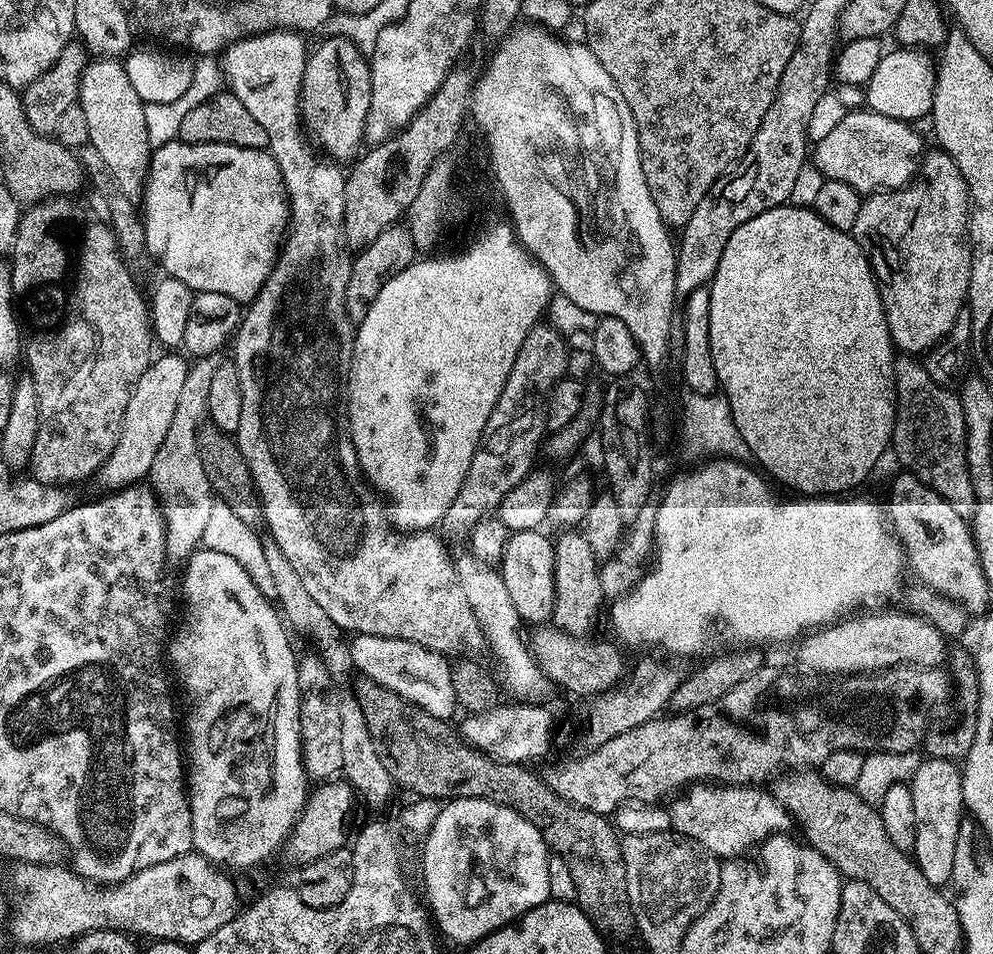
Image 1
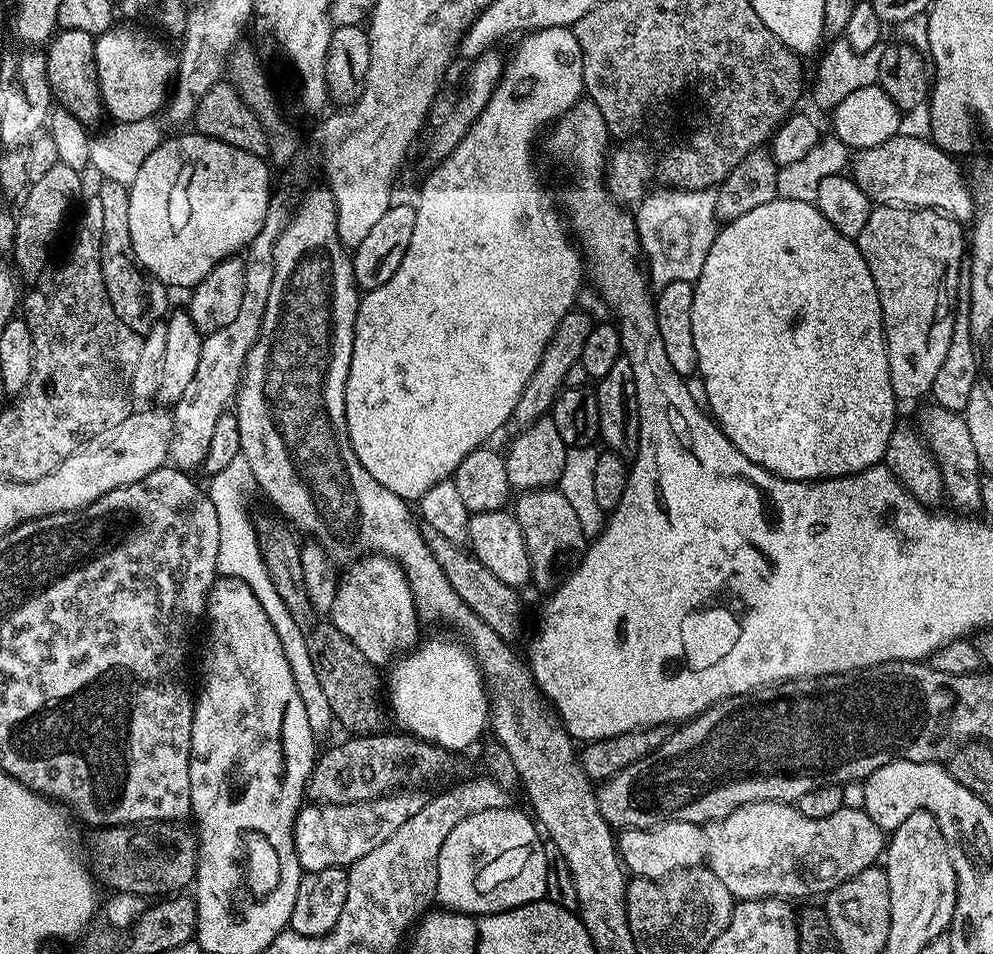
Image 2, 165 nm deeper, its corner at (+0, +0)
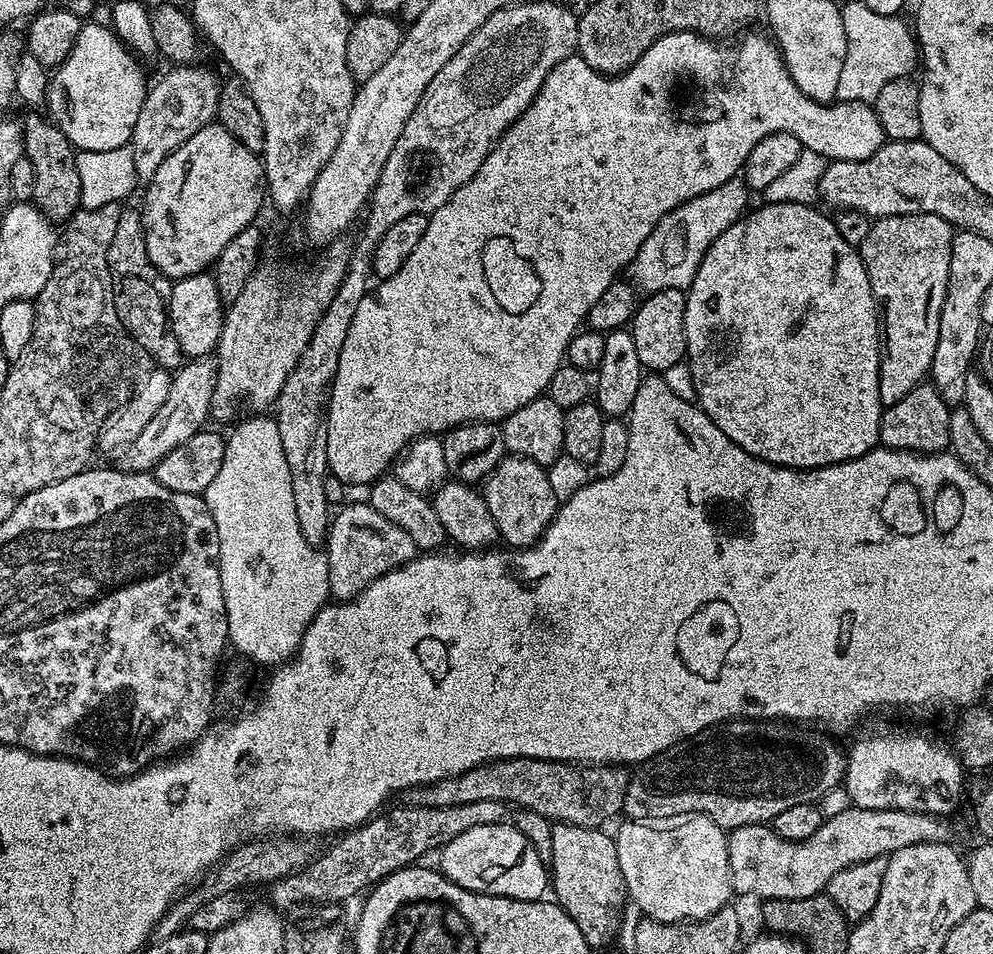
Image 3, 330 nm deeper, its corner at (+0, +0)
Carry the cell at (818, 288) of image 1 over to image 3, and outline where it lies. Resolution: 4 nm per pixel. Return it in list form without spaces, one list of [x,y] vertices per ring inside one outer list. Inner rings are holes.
[[[767,202],[761,203],[761,205],[761,208],[753,207],[747,214],[741,215],[740,219],[734,221],[726,231],[718,234],[718,238],[714,238],[710,250],[706,250],[706,254],[694,274],[694,282],[686,290],[686,318],[684,319],[686,346],[688,347],[686,362],[694,374],[695,403],[711,418],[714,426],[718,426],[718,430],[722,430],[722,434],[726,434],[726,438],[730,438],[730,442],[742,446],[742,450],[746,450],[751,456],[757,456],[758,459],[775,464],[778,468],[803,468],[807,470],[810,468],[825,468],[831,464],[841,464],[847,460],[857,460],[862,454],[871,452],[873,448],[880,444],[880,414],[882,411],[880,395],[878,394],[882,329],[876,299],[870,290],[870,278],[866,274],[866,266],[862,262],[857,245],[846,242],[846,238],[842,238],[842,234],[838,234],[835,219],[831,215],[829,217],[823,216],[816,209],[816,206],[812,204],[770,204]]]

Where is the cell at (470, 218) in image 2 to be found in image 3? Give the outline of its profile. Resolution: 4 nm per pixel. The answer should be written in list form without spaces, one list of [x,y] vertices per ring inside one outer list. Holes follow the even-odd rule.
[[[671,32],[655,40],[644,51],[642,58],[634,62],[634,66],[618,76],[603,75],[591,68],[578,54],[558,62],[558,66],[546,74],[546,82],[542,82],[542,90],[538,90],[534,102],[530,102],[527,110],[504,131],[482,166],[478,166],[478,174],[474,174],[466,186],[459,188],[439,210],[428,216],[426,234],[422,234],[410,258],[402,262],[402,270],[381,279],[362,298],[354,313],[354,322],[350,322],[346,342],[342,342],[342,354],[338,358],[338,370],[332,383],[332,397],[328,400],[326,458],[328,471],[335,479],[337,476],[344,484],[371,486],[395,465],[404,449],[420,436],[444,434],[460,424],[473,424],[475,420],[503,422],[507,416],[514,414],[514,410],[526,406],[526,402],[545,395],[550,378],[554,378],[560,365],[565,363],[569,342],[587,321],[590,306],[594,306],[594,302],[606,294],[608,287],[623,273],[620,271],[623,268],[625,271],[631,265],[642,242],[650,238],[650,230],[654,230],[654,226],[658,226],[658,222],[662,222],[670,210],[682,206],[682,202],[714,190],[722,186],[722,182],[737,179],[746,158],[750,158],[750,150],[754,150],[762,138],[775,132],[794,134],[801,149],[818,154],[829,162],[865,160],[884,145],[886,137],[875,107],[864,102],[836,102],[829,106],[806,98],[806,94],[798,90],[794,79],[788,76],[787,66],[773,37],[751,32],[744,34],[749,36],[741,35],[735,42],[721,42],[696,32]]]

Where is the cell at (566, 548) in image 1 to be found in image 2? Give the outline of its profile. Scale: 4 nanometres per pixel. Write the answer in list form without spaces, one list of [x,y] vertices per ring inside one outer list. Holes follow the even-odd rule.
[[[555,487],[522,492],[515,500],[514,515],[518,526],[522,526],[522,538],[526,538],[526,550],[530,554],[531,583],[537,584],[544,594],[551,594],[584,556],[586,537],[581,523],[573,507]]]

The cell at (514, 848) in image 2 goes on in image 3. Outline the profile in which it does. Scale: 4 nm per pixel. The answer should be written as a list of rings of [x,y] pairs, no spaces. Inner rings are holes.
[[[511,823],[474,826],[466,834],[458,834],[439,849],[439,871],[446,879],[478,894],[505,896],[515,900],[539,900],[549,891],[550,872],[538,858],[538,850]]]

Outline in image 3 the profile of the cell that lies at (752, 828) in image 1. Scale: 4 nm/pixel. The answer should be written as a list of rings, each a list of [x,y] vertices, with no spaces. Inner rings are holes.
[[[852,807],[842,810],[842,814],[825,819],[817,832],[810,834],[802,842],[784,840],[768,824],[751,824],[738,826],[728,832],[728,857],[730,858],[730,878],[732,890],[737,897],[757,896],[760,902],[766,900],[801,900],[811,896],[819,896],[828,887],[828,883],[840,870],[846,870],[858,862],[866,862],[870,858],[885,858],[902,850],[902,846],[910,846],[918,842],[945,843],[948,837],[947,819],[931,816],[925,812],[907,812],[906,810],[866,810]]]

